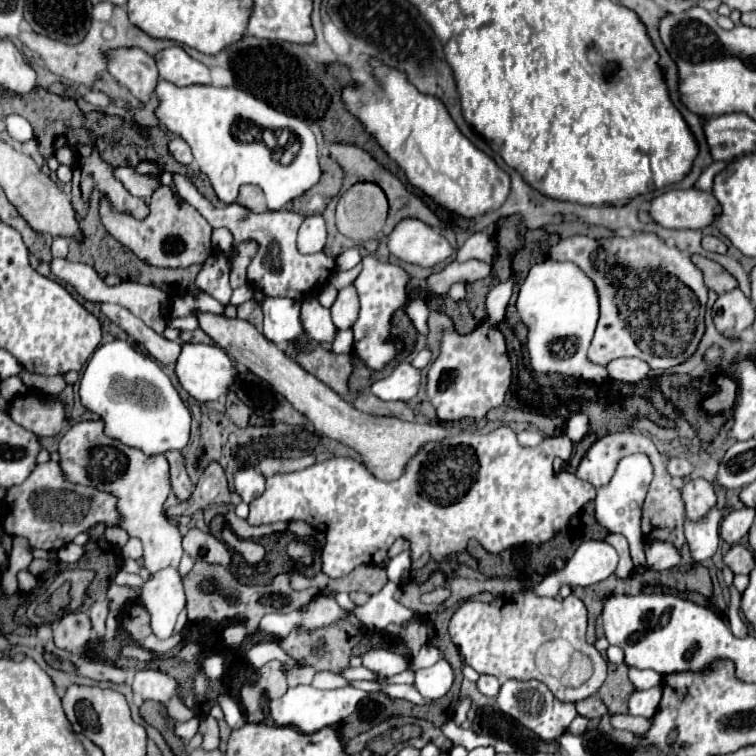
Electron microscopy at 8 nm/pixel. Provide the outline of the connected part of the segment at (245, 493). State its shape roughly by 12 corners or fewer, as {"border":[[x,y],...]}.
{"border":[[255,469],[235,473],[235,491],[245,503],[263,495],[265,477]]}

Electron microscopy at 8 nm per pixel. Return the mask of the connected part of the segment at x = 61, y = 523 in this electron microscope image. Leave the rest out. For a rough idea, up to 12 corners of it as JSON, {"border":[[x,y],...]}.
{"border":[[39,463],[3,499],[3,527],[57,551],[103,523],[117,497]]}

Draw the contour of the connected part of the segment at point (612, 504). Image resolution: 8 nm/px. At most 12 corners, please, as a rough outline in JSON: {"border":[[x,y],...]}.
{"border":[[643,453],[619,461],[597,489],[595,517],[631,547],[645,573],[641,503],[653,479]]}

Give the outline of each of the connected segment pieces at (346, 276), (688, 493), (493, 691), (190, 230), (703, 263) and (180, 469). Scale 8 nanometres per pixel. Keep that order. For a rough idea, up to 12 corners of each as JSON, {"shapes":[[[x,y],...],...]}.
{"shapes":[[[361,263],[349,271],[337,271],[331,285],[343,289],[355,281],[361,271]],[[689,479],[681,491],[687,517],[701,521],[717,505],[705,479]],[[481,675],[477,687],[487,697],[497,697],[497,677]],[[167,185],[143,221],[101,199],[107,231],[153,267],[201,265],[211,225]],[[693,255],[705,285],[717,295],[737,289],[737,281],[719,263]],[[179,451],[165,453],[171,487],[179,501],[191,497],[193,485]]]}

